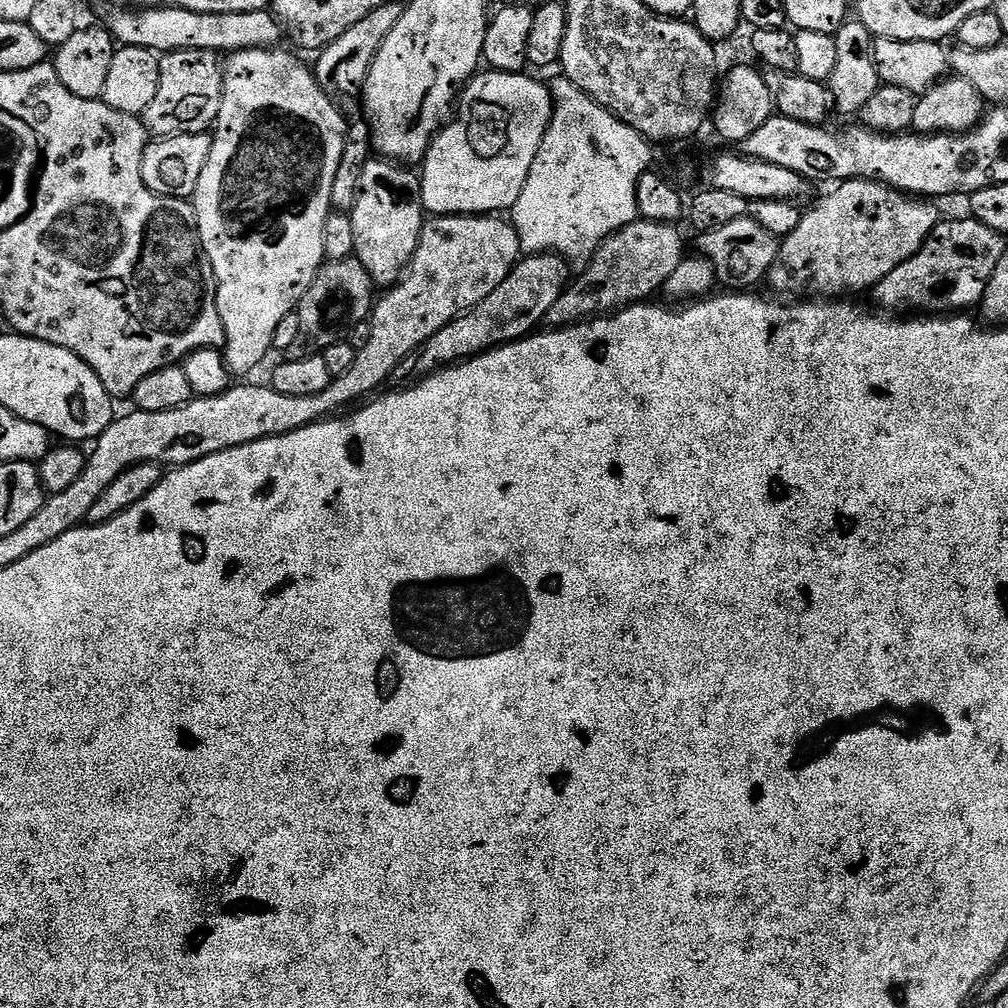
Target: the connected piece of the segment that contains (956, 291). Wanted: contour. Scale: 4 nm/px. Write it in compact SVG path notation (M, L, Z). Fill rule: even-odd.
M944 218L934 226L922 250L906 258L902 266L894 266L894 270L890 270L890 274L886 274L886 278L882 278L882 282L871 289L870 296L884 307L881 309L892 314L908 314L913 310L924 314L972 310L983 298L986 286L994 274L994 266L998 266L1005 251L1005 237L990 230L990 226L971 218Z

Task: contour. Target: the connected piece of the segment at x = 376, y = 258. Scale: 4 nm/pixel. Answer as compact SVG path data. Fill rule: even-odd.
M372 158L362 170L360 189L350 213L354 222L354 256L362 262L362 266L370 274L373 285L377 289L387 290L400 281L408 264L412 261L414 250L420 241L424 229L426 213L420 197L421 177L416 176L411 167L387 158Z

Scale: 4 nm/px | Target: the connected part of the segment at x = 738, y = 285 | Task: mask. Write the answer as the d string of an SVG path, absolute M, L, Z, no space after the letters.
M743 216L737 218L734 222L727 223L726 226L718 226L718 230L710 230L709 232L699 233L695 237L696 244L700 247L699 255L710 262L710 266L714 266L716 271L716 279L721 285L725 284L725 289L731 290L733 293L748 292L755 284L763 285L768 275L769 269L772 268L774 262L778 258L778 250L780 249L780 240L774 234L770 234L768 230L758 226L758 222L754 222L750 217Z

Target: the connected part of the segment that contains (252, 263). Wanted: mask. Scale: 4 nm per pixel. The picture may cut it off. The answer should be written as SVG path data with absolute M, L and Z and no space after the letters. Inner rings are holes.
M279 47L270 48L246 48L241 52L231 53L223 61L224 93L222 94L222 106L218 110L218 118L210 135L210 158L206 158L206 166L202 169L202 178L198 178L194 207L196 221L200 231L200 244L204 248L207 267L216 277L216 305L218 314L222 318L224 327L224 347L222 355L228 363L229 372L237 377L244 378L247 372L252 372L264 359L268 352L273 351L274 330L278 330L278 322L282 318L293 315L300 304L301 298L306 294L310 282L318 274L320 265L325 263L324 247L322 246L322 230L326 226L328 213L333 211L330 190L334 187L334 174L338 174L338 162L342 162L344 153L344 141L350 127L349 121L344 121L342 113L336 109L337 101L322 90L322 86L316 80L316 73L308 68L296 56L288 52L279 52Z

